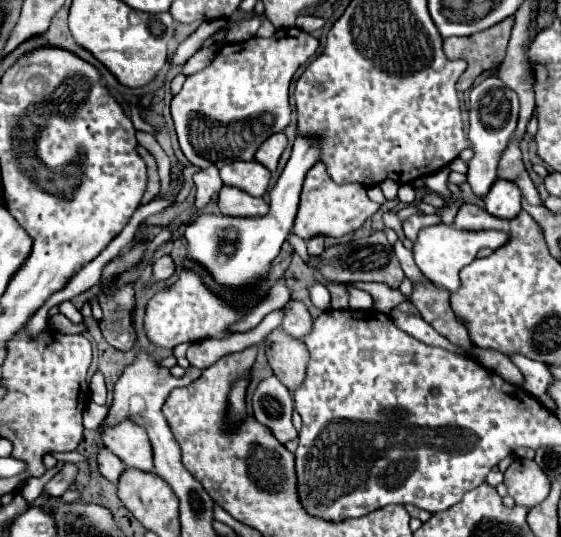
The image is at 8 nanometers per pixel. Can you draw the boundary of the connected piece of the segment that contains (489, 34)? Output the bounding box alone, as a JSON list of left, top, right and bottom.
[444,16,514,92]

